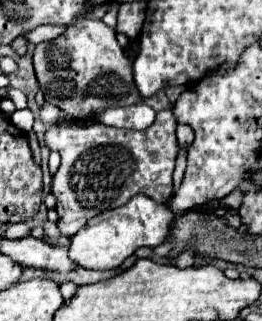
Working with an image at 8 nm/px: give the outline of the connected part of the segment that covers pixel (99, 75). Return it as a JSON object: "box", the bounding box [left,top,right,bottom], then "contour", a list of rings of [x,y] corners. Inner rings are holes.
{"box":[34,20,142,120],"contour":[[[76,20],[76,24],[70,26],[56,40],[38,44],[34,50],[34,68],[36,68],[36,78],[40,82],[46,102],[64,110],[74,120],[80,120],[86,114],[104,112],[108,108],[132,106],[132,104],[142,102],[142,96],[138,94],[138,88],[134,86],[132,64],[126,58],[124,50],[118,46],[116,32],[110,26],[106,26],[102,20]]]}

